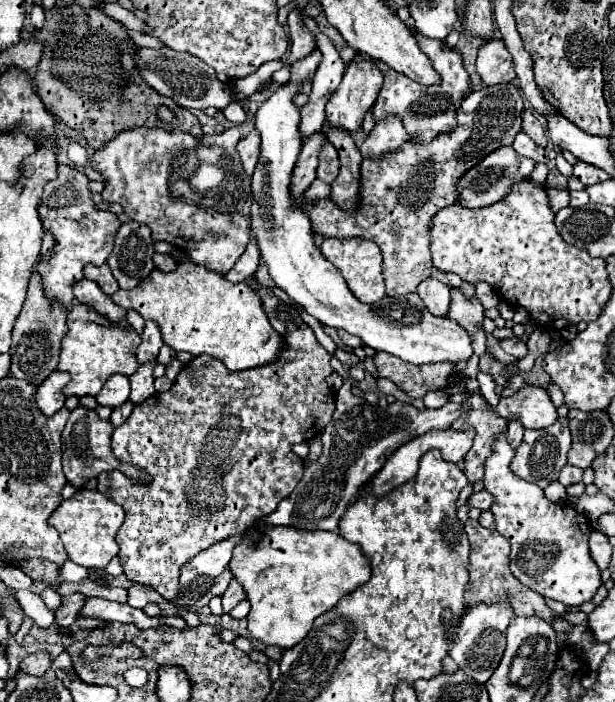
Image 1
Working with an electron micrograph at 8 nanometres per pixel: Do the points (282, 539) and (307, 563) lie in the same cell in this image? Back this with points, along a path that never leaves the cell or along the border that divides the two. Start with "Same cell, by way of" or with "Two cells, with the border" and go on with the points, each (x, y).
Same cell, by way of (292, 554)

